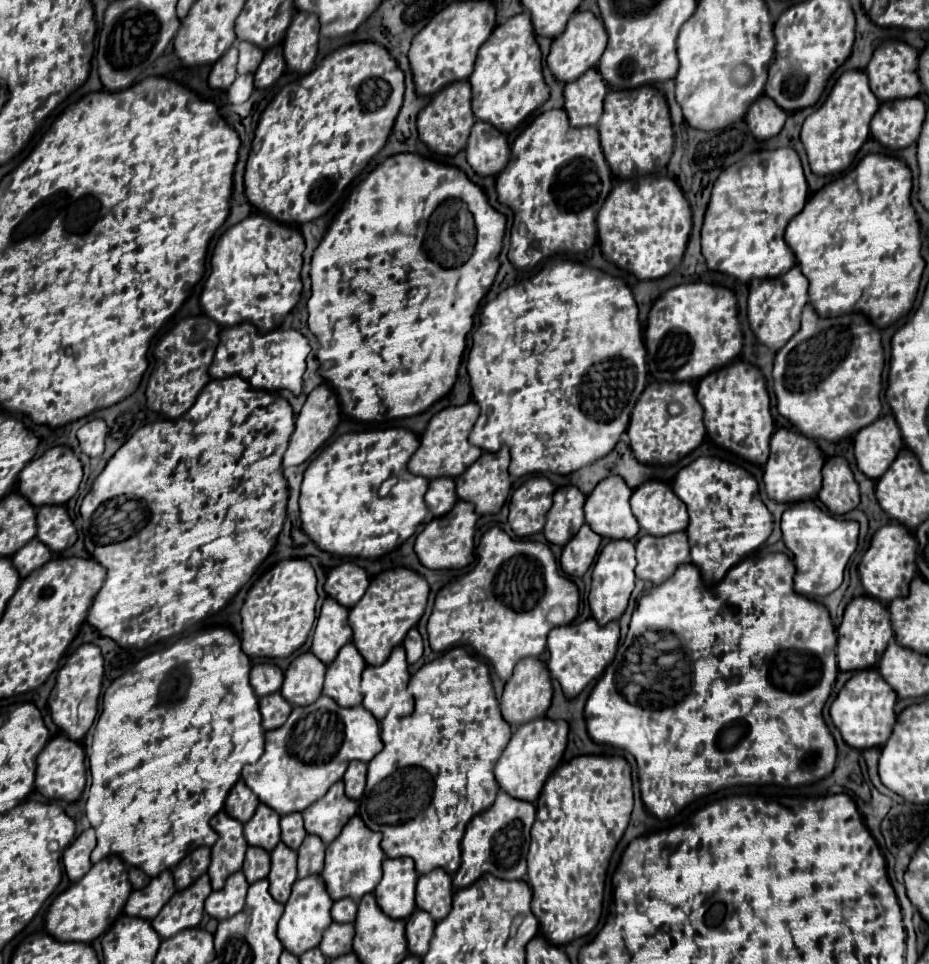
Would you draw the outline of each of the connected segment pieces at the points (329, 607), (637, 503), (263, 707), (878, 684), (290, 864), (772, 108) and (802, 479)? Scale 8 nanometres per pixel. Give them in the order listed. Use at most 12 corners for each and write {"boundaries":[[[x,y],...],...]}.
{"boundaries":[[[332,598],[322,604],[314,656],[330,664],[352,640],[348,610]],[[664,482],[634,490],[632,514],[646,534],[686,530],[684,502]],[[280,692],[260,698],[262,728],[280,728],[292,706]],[[878,670],[856,672],[830,706],[848,746],[882,748],[896,692]],[[286,844],[272,852],[270,894],[284,904],[296,880],[296,852]],[[762,94],[746,114],[758,140],[780,134],[786,112]],[[776,430],[764,468],[776,502],[816,498],[824,458],[814,440]]]}

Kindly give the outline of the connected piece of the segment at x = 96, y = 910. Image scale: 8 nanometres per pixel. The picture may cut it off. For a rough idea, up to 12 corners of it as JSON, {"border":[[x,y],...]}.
{"border":[[120,856],[54,898],[46,932],[90,944],[120,916],[132,886]]}

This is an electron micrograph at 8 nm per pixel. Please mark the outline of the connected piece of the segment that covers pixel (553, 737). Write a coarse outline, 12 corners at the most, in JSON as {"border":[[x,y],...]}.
{"border":[[564,720],[518,726],[494,768],[512,798],[534,802],[562,760]]}

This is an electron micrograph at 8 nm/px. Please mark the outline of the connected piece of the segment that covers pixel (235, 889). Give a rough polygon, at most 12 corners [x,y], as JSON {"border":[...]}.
{"border":[[242,872],[206,898],[206,912],[216,920],[244,908],[248,882]]}

